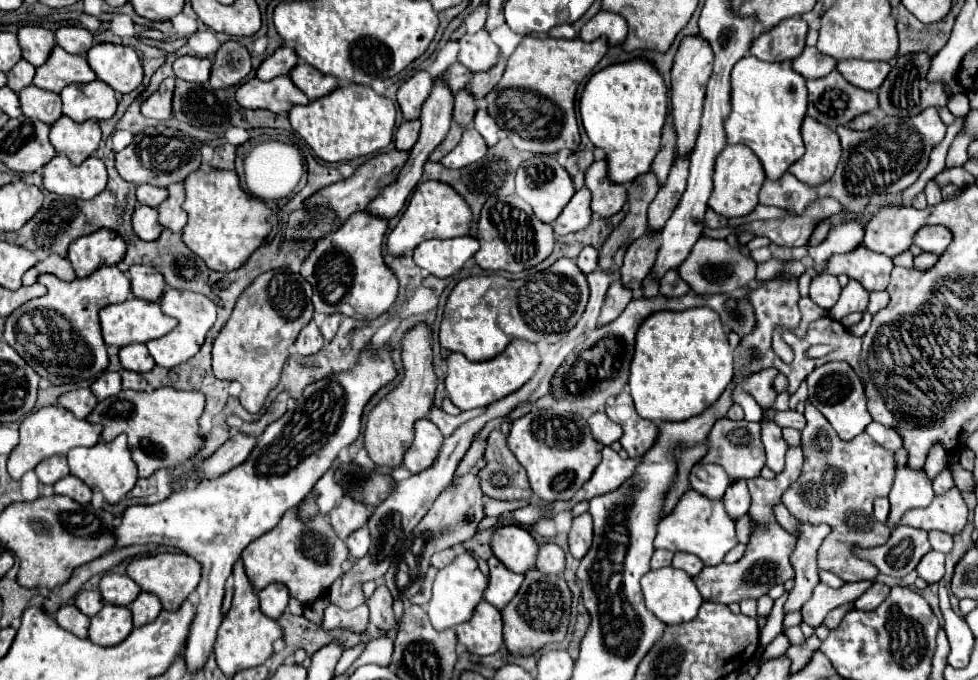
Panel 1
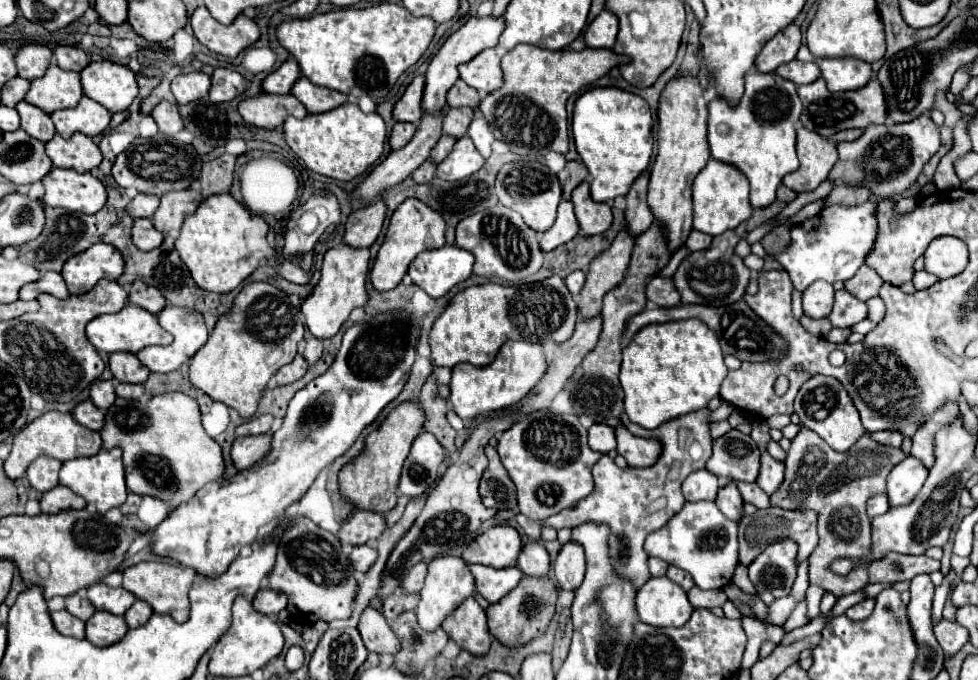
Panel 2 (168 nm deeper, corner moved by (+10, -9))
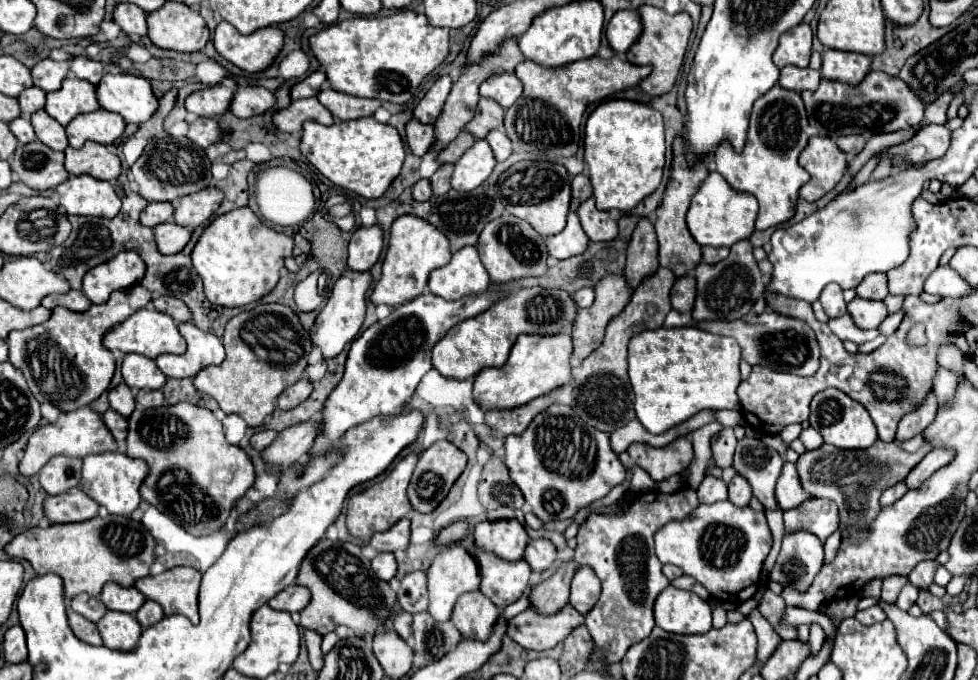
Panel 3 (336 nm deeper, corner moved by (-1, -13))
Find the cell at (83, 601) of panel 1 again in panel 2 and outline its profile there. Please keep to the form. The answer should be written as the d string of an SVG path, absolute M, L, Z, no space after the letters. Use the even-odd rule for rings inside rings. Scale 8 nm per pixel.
M75 593L75 595L69 595L65 597L65 607L71 615L79 617L81 621L87 621L93 613L95 613L95 607L89 603L89 599L81 593Z

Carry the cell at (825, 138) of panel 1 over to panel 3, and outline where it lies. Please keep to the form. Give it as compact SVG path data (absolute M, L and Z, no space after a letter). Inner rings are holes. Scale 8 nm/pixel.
M810 137L806 149L800 153L800 165L810 173L810 181L800 189L800 197L804 201L818 201L820 197L824 197L828 191L832 191L836 187L836 183L842 179L844 171L846 171L846 153L838 149L838 145L828 139L828 137Z

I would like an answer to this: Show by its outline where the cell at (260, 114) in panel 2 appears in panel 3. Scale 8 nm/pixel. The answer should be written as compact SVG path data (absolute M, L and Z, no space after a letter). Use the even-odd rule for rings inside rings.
M316 97L292 101L288 109L274 113L274 125L284 133L300 135L304 121L318 121L322 125L332 125L334 117Z

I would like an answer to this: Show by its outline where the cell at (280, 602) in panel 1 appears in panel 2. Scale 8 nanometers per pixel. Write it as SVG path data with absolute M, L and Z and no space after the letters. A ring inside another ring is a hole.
M261 589L253 599L253 607L265 615L277 615L281 609L285 609L285 605L287 605L287 597L271 589Z

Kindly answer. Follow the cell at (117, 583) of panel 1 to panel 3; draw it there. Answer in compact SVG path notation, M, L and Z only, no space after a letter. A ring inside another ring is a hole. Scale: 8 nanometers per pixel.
M116 583L104 585L100 599L108 609L122 611L122 613L136 613L146 601L146 597L136 587L122 587Z

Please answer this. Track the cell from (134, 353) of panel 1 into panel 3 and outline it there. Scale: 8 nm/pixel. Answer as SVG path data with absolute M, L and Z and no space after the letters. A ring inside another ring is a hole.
M126 355L122 363L124 383L132 389L162 389L166 383L166 375L158 369L158 365L144 355Z

